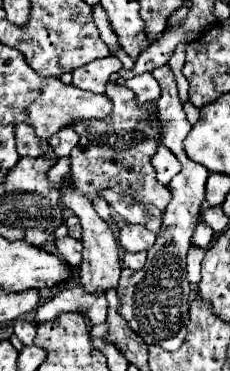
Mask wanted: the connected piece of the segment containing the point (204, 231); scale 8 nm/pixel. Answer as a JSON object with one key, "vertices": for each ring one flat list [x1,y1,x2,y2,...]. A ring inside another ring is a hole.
{"vertices":[[200,223,198,231,192,237,192,245,200,247,200,249,208,249,208,245,212,243,212,239,214,239,214,231,206,223]]}

